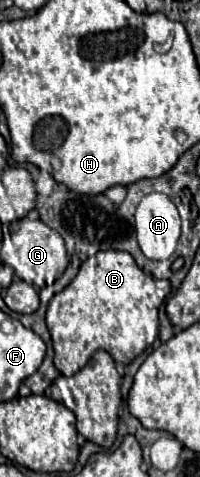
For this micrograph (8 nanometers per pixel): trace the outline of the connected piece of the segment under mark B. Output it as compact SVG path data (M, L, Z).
M100 251L88 257L72 283L56 293L48 305L46 325L54 345L54 365L66 377L80 371L98 351L108 351L116 363L126 365L158 337L156 279L146 275L130 253Z

